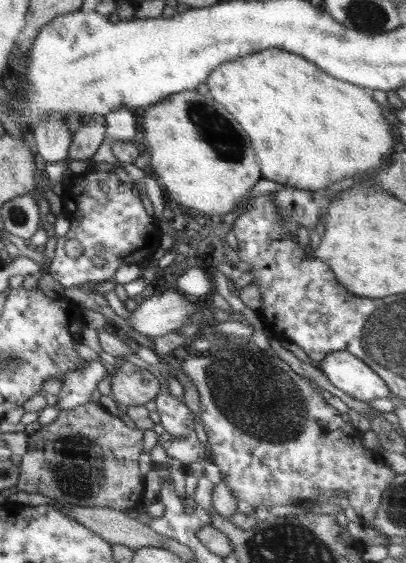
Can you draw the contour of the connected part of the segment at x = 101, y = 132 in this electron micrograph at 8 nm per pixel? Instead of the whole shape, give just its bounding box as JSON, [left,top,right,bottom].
[68,114,105,161]

